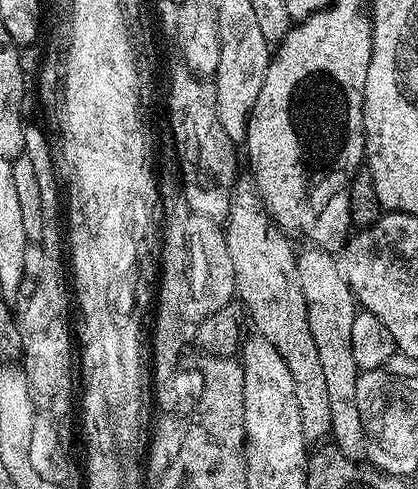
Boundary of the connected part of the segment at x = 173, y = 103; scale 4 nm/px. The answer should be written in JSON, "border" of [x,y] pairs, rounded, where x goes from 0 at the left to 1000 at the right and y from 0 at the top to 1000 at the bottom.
{"border":[[[426,135],[414,147],[414,166],[404,172],[404,231],[407,266],[416,274],[426,323],[433,327],[433,378],[440,415],[459,438],[486,438],[495,446],[526,452],[545,444],[557,387],[569,382],[567,311],[562,290],[533,266],[533,249],[524,249],[519,231],[519,176],[507,162],[471,155],[440,135]]]}

